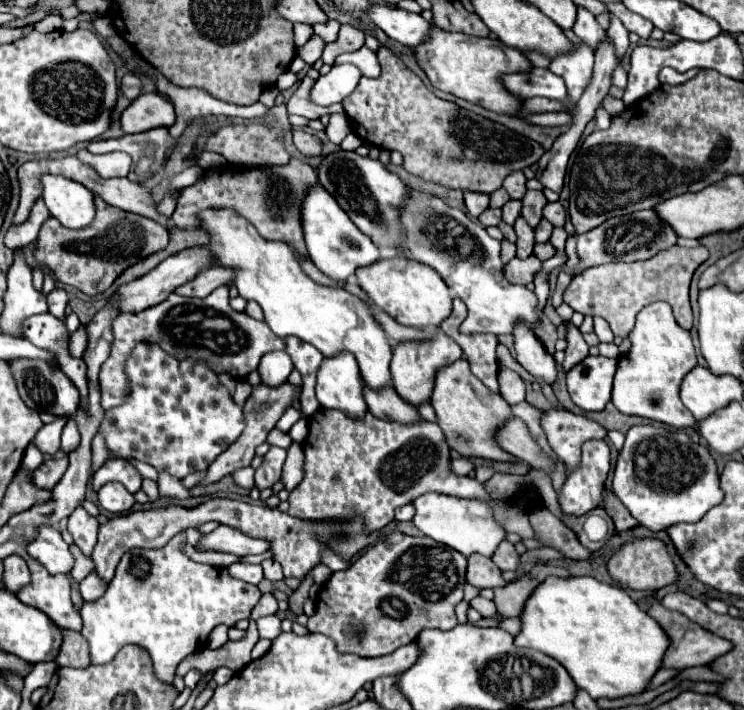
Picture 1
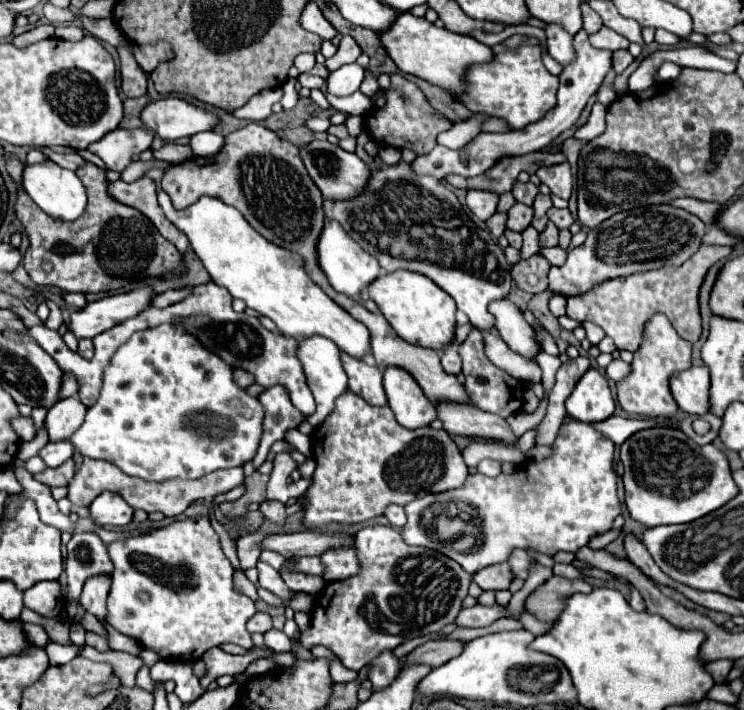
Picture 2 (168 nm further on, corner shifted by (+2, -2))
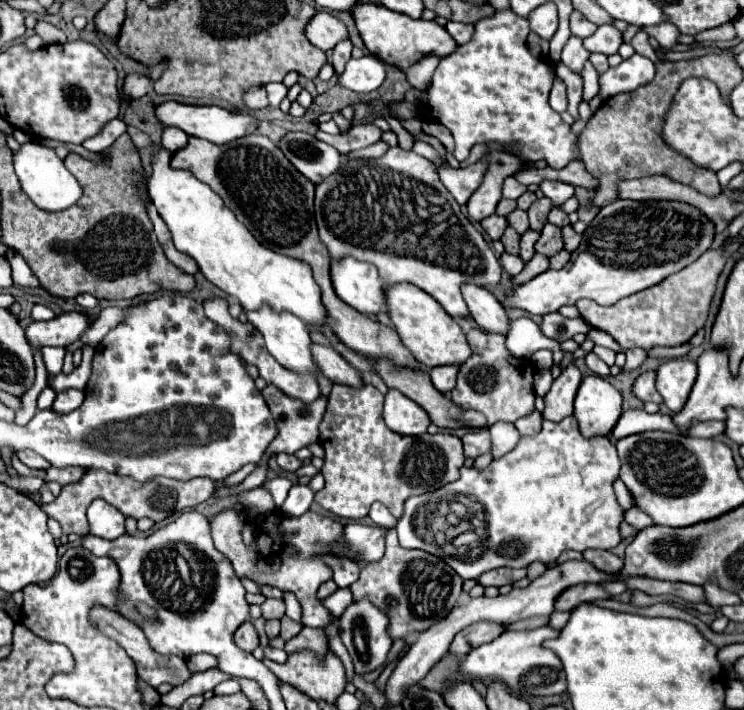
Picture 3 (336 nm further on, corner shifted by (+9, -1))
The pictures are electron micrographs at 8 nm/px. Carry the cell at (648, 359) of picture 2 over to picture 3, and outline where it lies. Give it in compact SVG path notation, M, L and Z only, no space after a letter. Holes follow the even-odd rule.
M655 370L643 372L639 374L639 378L633 382L633 394L641 400L641 402L655 402L655 404L663 404L663 398L659 396L659 392L655 390Z

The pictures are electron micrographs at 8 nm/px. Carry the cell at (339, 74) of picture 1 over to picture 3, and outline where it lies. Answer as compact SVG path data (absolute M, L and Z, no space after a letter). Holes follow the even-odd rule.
M363 56L359 60L351 58L345 72L337 76L337 84L355 92L371 92L381 86L385 78L385 62L375 56Z

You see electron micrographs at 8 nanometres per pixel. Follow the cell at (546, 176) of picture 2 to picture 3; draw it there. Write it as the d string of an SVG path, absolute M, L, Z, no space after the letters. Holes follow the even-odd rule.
M543 180L543 182L539 184L539 188L543 190L543 194L545 194L547 198L553 200L555 206L563 204L565 200L569 200L569 198L573 196L573 186L571 186L571 184L563 184L563 182L559 182L559 180Z

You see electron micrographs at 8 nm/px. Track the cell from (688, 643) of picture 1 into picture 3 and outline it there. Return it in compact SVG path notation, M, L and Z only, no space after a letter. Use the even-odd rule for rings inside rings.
M585 550L583 558L591 564L595 564L595 568L599 568L601 572L611 572L611 574L619 574L623 568L623 560L619 556L615 556L609 550Z

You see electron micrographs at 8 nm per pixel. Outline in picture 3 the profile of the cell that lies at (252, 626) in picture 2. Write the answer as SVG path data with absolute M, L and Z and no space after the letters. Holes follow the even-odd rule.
M243 622L235 632L235 642L239 648L253 652L259 646L259 634L251 622Z

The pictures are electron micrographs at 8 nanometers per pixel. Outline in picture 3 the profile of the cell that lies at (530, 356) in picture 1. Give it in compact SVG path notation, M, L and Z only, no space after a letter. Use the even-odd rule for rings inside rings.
M463 284L463 298L467 300L471 318L479 324L481 330L503 332L505 336L509 334L507 310L489 290L475 284Z

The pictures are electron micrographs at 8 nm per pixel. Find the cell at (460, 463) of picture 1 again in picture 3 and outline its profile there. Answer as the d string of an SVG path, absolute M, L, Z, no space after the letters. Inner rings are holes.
M487 428L477 430L477 432L467 432L461 440L465 448L465 458L477 458L481 454L491 452L491 436Z

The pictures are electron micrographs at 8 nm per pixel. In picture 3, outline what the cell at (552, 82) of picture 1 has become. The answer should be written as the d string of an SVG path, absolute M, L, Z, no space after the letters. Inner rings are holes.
M511 10L495 12L495 16L487 20L479 20L475 24L473 38L459 46L451 56L445 56L431 80L429 86L429 118L447 126L455 138L453 156L463 162L473 144L485 142L501 142L501 144L517 144L513 154L521 156L525 162L547 160L551 168L563 168L567 162L579 158L579 150L575 148L577 136L571 134L571 126L561 120L561 116L549 106L549 92L553 82L553 68L547 58L535 58L529 54L525 40L529 34L527 18L515 16Z

